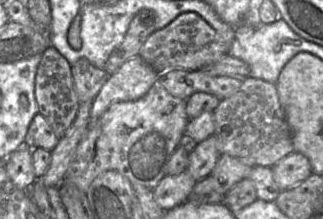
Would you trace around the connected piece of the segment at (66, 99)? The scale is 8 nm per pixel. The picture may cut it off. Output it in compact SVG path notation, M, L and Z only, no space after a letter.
M51 44L46 47L37 69L35 97L38 113L46 118L55 134L62 138L76 119L80 102L75 92L72 64Z

